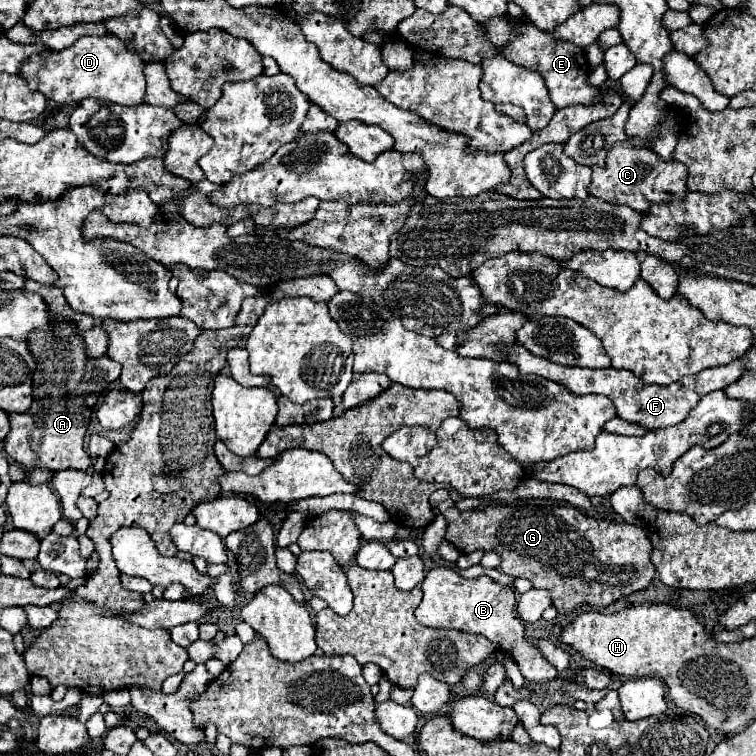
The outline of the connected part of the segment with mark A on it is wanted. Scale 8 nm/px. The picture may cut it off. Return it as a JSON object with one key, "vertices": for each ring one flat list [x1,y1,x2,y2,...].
{"vertices":[[26,281,24,291,38,293,44,299,44,303,48,305,48,311,52,313,52,321,56,321,56,337,28,337,28,341,26,341,26,345,34,353,34,361,36,361,36,369,34,369,34,375,32,375,32,397,34,397,34,401,30,405,28,413,20,413,20,415,12,413,10,415,10,433,4,439,4,451,12,461,22,465,24,469,48,467,54,473,64,471,64,469,86,471,92,465,92,461,90,461,88,453,84,451,84,433,88,429,90,415,92,415,92,409,98,401,98,395,104,393,106,387,120,377,120,363,112,361,106,355,92,361,92,357,88,357,88,353,84,353,84,341,80,341,80,331,92,329,96,321,94,321,94,317,76,313,66,303,60,289,56,289,54,285,40,285,36,281]]}

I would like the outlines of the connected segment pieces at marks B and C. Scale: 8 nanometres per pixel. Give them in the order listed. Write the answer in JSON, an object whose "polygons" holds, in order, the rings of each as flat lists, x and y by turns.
{"polygons":[[[436,567,432,569,426,579,422,581,424,599,416,607,416,619,426,627,442,627,442,629,456,629,468,633,480,633,488,637,498,651,512,657,522,675,532,683,542,683,556,679,556,669,544,659,538,647,532,647,524,639,524,623,516,615,516,595,510,587,504,587,490,577,480,579,464,579,454,569]],[[632,141,616,143,606,159,606,169,592,169,590,193,598,199,604,199,614,205,628,205,634,211,648,211,652,203,672,201,672,197,684,197,688,169,682,163,668,163,652,149,634,147]]]}

